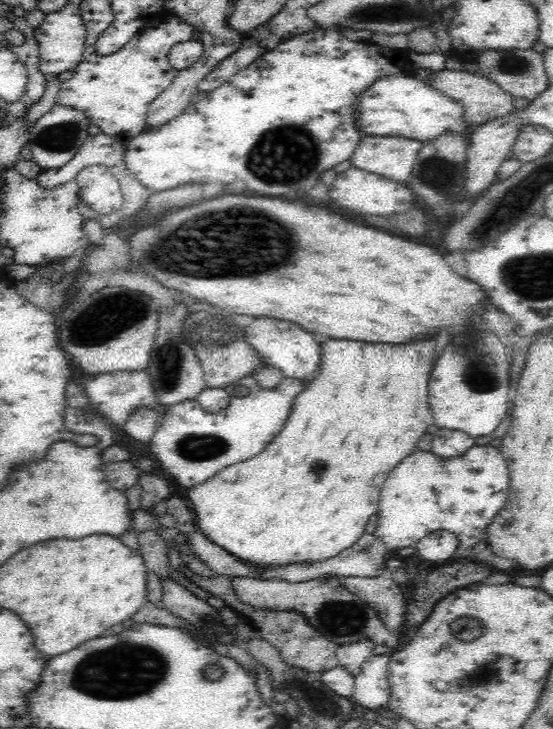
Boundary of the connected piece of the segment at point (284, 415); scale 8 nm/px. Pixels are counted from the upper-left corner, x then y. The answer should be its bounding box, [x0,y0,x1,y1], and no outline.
[148,372,306,488]

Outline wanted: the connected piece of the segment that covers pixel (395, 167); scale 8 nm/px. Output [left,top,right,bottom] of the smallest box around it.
[352,137,422,184]

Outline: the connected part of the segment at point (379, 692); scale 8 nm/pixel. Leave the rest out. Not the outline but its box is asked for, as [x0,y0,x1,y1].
[351,655,391,710]

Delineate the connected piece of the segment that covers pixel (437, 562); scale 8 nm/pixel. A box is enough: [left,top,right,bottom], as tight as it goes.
[414,530,458,566]

